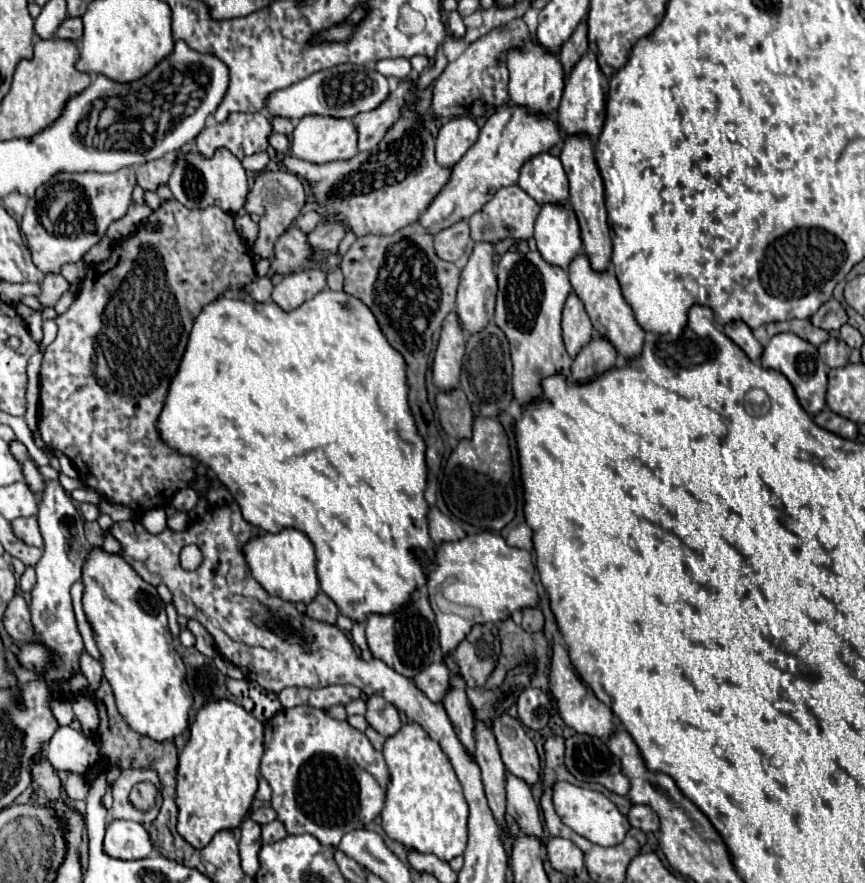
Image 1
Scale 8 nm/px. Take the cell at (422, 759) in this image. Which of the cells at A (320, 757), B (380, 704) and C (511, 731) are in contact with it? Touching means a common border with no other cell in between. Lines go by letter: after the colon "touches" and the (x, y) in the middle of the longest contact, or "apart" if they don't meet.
A: touches (386, 783)
B: touches (395, 733)
C: apart

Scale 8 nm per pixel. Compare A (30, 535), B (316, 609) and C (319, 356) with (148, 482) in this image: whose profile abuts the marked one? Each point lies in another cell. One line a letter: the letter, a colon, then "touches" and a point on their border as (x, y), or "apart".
A: apart
B: apart
C: touches (171, 382)

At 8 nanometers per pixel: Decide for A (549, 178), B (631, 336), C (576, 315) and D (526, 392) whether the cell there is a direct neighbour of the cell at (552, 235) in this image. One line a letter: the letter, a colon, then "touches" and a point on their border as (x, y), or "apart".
A: touches (555, 203)
B: touches (573, 259)
C: apart
D: touches (550, 263)

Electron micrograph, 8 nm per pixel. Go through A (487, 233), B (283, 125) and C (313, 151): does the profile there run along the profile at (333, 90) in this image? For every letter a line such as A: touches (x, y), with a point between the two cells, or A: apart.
A: apart
B: touches (284, 117)
C: touches (324, 115)

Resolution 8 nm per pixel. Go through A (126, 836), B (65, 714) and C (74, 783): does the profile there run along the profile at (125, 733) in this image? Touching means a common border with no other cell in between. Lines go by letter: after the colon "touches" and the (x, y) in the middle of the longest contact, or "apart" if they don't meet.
A: touches (150, 840)
B: apart
C: apart

